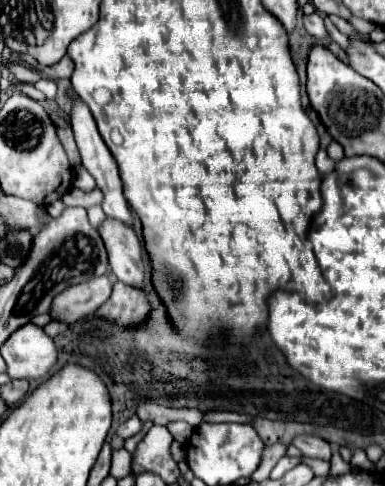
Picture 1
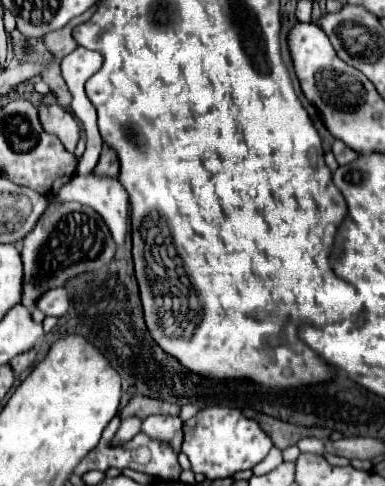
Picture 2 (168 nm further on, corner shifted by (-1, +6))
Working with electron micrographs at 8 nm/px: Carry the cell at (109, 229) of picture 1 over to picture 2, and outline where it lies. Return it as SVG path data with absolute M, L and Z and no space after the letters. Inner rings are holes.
M74 176L68 184L64 184L58 194L58 202L80 202L94 208L102 220L106 222L108 230L116 246L124 246L128 234L128 194L116 178L100 178L100 176Z

